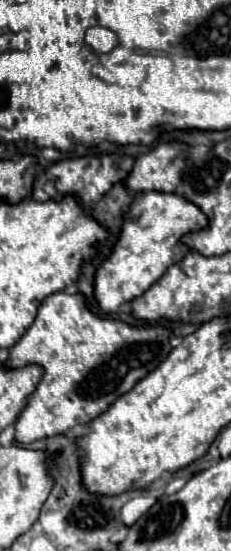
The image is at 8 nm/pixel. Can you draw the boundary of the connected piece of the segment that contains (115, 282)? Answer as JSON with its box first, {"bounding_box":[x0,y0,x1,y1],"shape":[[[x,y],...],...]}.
{"bounding_box":[95,192,207,314],"shape":[[[173,192],[139,194],[131,204],[131,212],[125,216],[119,242],[95,276],[95,298],[101,310],[111,314],[121,304],[139,298],[147,288],[151,288],[151,284],[155,284],[155,280],[171,268],[171,264],[183,260],[183,256],[191,250],[181,242],[181,238],[187,232],[199,232],[199,228],[207,228],[207,216],[203,216],[191,200],[183,200],[183,196]]]}

